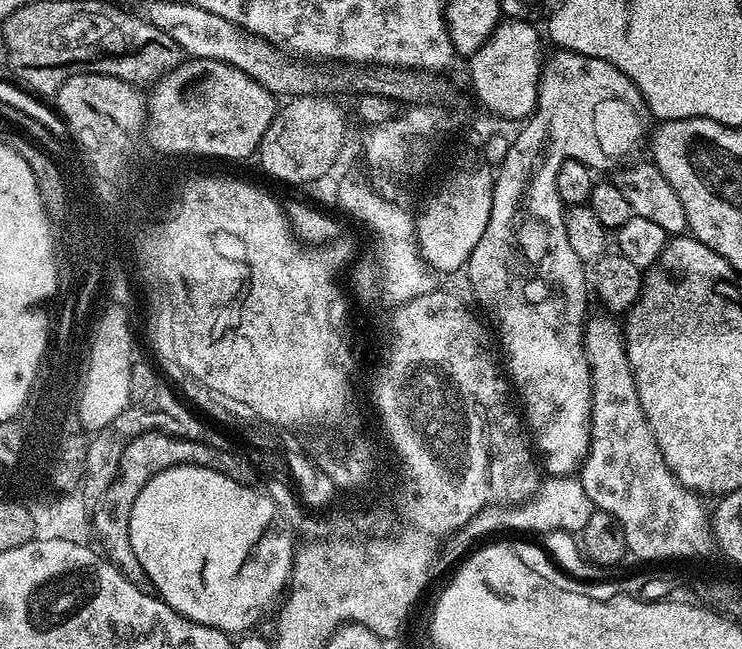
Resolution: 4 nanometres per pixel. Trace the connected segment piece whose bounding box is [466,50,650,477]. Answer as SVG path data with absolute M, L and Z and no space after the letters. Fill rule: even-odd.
M554 52L549 60L547 57L543 61L540 70L536 108L528 116L525 128L517 134L516 141L513 139L509 143L506 158L495 169L490 222L486 222L486 230L482 230L482 238L478 238L478 246L474 246L470 254L466 273L468 272L468 284L472 287L477 302L492 319L491 327L494 329L499 351L504 351L503 363L506 365L507 379L522 405L527 431L542 457L543 471L549 477L571 477L583 465L588 450L592 447L592 370L588 365L588 357L584 355L586 321L582 318L582 296L578 294L576 304L568 308L570 314L566 314L562 320L546 324L536 322L534 318L534 322L530 322L530 310L524 308L520 298L514 294L512 276L516 268L516 258L542 258L548 254L550 248L558 248L560 256L566 258L568 272L572 272L576 282L580 282L580 279L582 282L590 282L586 272L578 272L580 259L574 258L574 250L570 250L570 242L566 238L566 205L560 200L556 185L559 167L567 159L576 159L591 170L615 169L624 162L619 160L626 159L639 146L643 136L645 139L650 128L650 113L646 102L640 96L638 86L634 86L634 82L630 82L630 78L626 78L622 70L610 66L610 62L602 62L602 58L590 58L577 52Z

